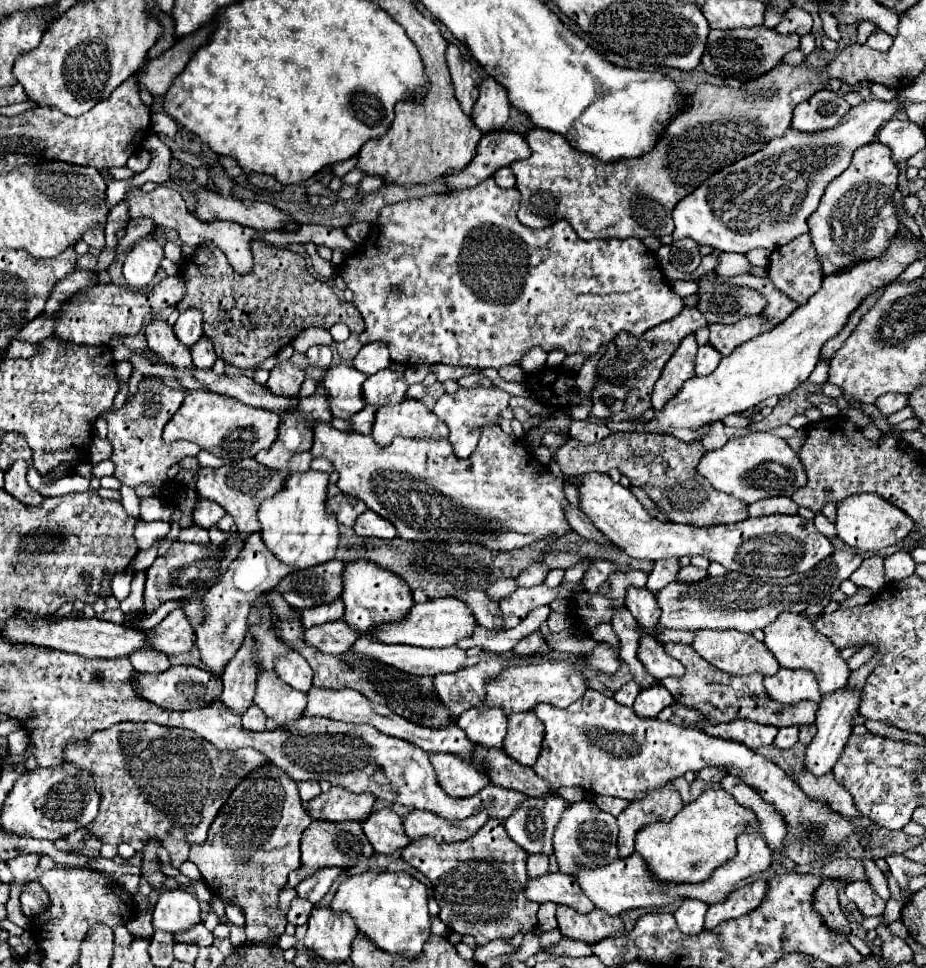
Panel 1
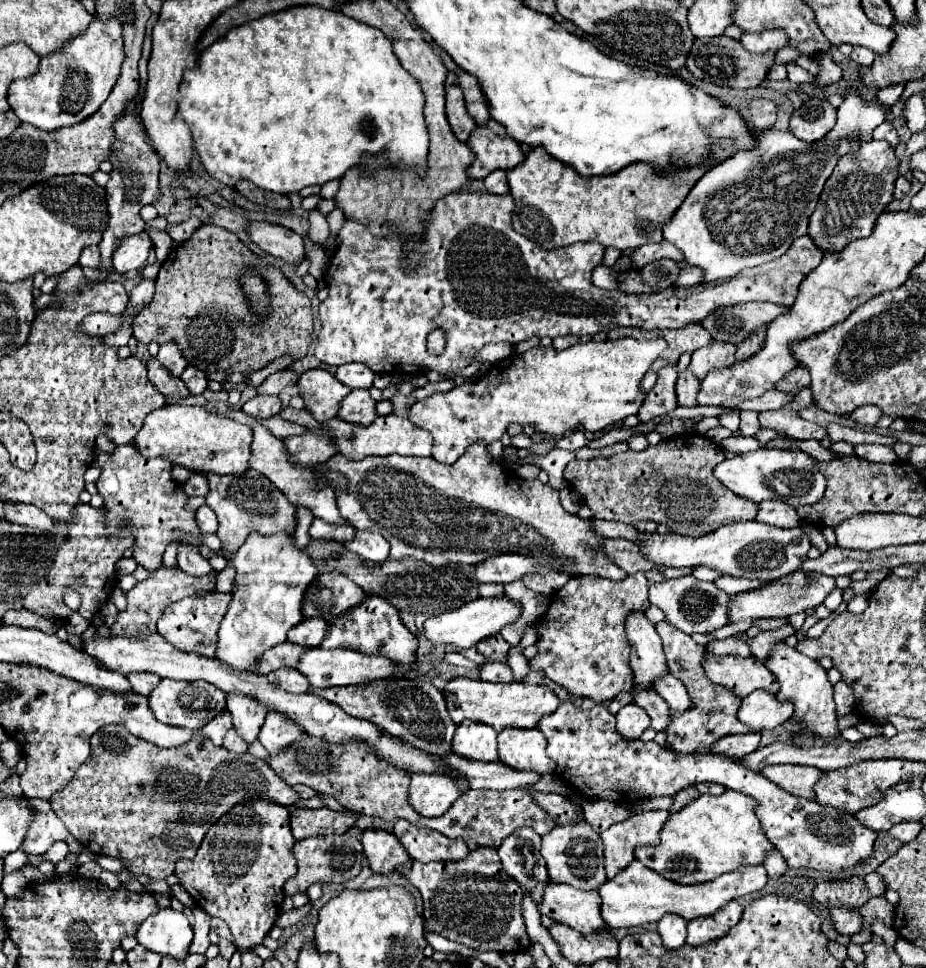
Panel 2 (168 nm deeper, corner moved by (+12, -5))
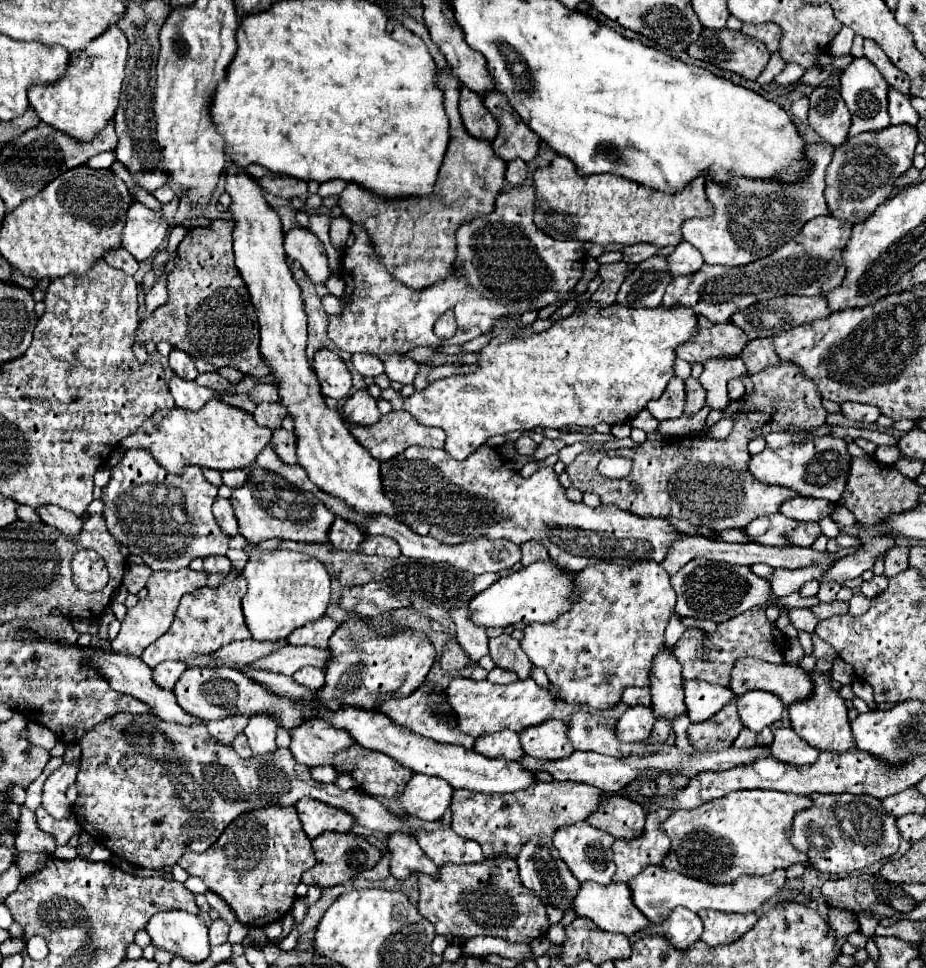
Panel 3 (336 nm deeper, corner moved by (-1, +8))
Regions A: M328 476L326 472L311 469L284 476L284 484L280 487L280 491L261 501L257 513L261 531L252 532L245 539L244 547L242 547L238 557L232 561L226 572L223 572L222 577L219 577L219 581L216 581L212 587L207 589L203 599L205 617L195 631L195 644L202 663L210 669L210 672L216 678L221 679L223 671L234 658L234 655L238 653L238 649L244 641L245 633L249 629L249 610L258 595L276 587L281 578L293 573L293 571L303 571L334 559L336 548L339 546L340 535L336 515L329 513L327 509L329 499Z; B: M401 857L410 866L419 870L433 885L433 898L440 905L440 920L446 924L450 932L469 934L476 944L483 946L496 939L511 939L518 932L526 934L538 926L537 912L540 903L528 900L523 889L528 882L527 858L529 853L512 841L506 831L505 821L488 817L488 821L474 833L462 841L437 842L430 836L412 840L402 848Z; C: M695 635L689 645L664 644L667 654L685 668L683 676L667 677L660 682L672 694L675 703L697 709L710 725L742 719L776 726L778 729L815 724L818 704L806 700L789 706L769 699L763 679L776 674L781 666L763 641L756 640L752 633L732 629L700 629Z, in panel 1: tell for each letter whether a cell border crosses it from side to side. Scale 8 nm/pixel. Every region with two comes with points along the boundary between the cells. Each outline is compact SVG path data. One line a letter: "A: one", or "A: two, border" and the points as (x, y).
A: two, border (261, 531), (260, 535), (263, 543), (293, 570)
B: one
C: two, border (689, 644), (699, 655), (722, 671), (734, 675), (759, 672), (764, 677)

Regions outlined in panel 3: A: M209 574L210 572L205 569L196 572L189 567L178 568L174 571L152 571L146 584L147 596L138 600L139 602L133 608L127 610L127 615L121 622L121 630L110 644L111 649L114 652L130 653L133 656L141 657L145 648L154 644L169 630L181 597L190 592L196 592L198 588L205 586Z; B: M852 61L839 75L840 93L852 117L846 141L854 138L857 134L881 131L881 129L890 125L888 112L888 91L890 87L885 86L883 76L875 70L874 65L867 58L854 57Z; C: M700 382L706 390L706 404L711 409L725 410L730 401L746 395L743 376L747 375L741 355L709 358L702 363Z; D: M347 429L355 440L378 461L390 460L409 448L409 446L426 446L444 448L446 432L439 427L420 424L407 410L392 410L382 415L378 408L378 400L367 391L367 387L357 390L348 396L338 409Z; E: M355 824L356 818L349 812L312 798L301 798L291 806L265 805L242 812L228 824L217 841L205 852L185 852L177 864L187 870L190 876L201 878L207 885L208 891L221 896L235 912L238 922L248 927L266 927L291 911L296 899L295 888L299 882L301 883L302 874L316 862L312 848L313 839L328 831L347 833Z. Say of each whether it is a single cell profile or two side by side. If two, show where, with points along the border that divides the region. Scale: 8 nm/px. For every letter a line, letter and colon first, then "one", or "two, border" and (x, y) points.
A: one
B: one
C: two, border (742, 376), (734, 376), (726, 384), (730, 400)
D: two, border (340, 407), (342, 414), (350, 422), (363, 425), (370, 425), (376, 422), (381, 414)
E: two, border (295, 805), (294, 807), (302, 830), (312, 840)

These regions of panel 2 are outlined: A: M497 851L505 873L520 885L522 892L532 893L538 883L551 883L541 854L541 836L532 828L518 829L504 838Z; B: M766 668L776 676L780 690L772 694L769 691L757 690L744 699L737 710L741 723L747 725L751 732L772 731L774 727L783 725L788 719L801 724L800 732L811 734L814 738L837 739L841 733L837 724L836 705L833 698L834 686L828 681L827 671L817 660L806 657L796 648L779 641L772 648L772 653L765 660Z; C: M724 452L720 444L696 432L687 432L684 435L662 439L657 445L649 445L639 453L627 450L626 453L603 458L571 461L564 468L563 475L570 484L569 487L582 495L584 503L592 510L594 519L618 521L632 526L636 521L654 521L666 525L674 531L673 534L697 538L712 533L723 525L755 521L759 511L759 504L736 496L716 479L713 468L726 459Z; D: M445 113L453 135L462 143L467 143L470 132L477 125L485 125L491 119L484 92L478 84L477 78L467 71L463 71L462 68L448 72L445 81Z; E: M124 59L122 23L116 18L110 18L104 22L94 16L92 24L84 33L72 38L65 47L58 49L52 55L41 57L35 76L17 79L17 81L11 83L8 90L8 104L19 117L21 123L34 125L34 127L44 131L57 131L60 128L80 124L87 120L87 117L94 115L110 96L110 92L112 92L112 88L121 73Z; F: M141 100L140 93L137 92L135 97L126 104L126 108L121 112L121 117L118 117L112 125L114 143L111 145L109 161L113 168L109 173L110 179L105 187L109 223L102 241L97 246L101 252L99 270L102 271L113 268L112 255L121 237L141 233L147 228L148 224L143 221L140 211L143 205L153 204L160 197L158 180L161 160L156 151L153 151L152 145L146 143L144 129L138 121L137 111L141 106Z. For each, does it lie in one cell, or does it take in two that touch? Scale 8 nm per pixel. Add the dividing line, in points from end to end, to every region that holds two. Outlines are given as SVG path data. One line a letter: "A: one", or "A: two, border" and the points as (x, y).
A: one
B: two, border (775, 694), (779, 700), (791, 703), (793, 709), (791, 717)
C: one
D: two, border (454, 72), (462, 92), (465, 109), (477, 124)
E: one
F: one

